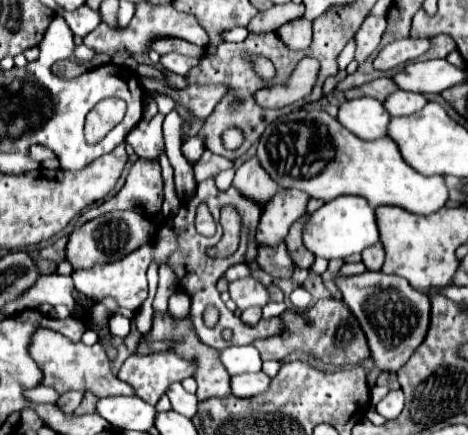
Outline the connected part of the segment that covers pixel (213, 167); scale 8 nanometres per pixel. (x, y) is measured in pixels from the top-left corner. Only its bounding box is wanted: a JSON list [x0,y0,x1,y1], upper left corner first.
[194,150,234,180]

